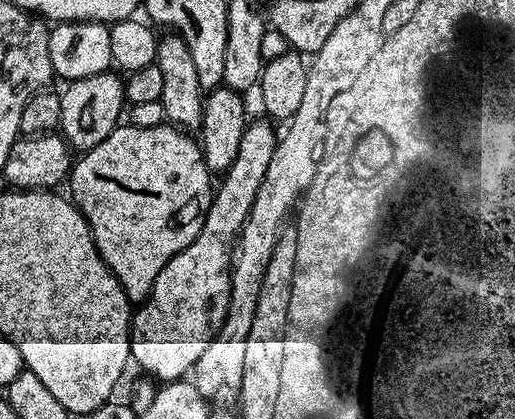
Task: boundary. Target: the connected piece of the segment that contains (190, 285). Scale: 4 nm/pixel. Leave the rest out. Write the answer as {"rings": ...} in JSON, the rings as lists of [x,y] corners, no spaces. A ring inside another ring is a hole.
{"rings":[[[269,119],[263,121],[250,120],[243,131],[243,139],[239,139],[239,151],[235,154],[235,163],[226,169],[216,186],[213,202],[205,213],[203,227],[199,235],[183,251],[171,255],[167,259],[167,267],[159,271],[155,278],[155,287],[151,287],[149,296],[144,302],[136,306],[129,326],[129,351],[132,364],[142,369],[142,374],[156,379],[161,383],[180,381],[197,364],[199,355],[207,351],[207,347],[223,327],[225,316],[229,310],[229,296],[231,295],[231,262],[235,257],[235,242],[241,236],[241,228],[245,225],[247,215],[251,215],[251,207],[255,203],[255,195],[259,195],[259,187],[263,183],[263,175],[267,175],[267,167],[271,167],[271,155],[275,155],[275,147],[279,140],[279,133],[273,130],[274,122]]]}

